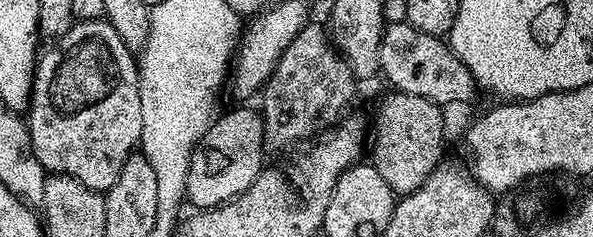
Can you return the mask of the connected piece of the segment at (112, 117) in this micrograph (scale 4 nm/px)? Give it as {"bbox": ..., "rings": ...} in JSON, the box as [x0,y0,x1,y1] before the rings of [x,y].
{"bbox":[26,20,142,192],"rings":[[[106,20],[73,21],[72,25],[68,27],[68,31],[59,35],[49,46],[52,47],[45,54],[43,51],[39,55],[36,77],[32,80],[32,96],[26,111],[26,125],[32,141],[32,151],[45,171],[56,176],[73,178],[75,182],[81,182],[87,190],[107,192],[114,184],[114,180],[118,180],[118,176],[122,172],[122,164],[126,164],[129,154],[139,147],[142,136],[142,100],[140,99],[140,71],[137,59],[134,57],[133,51],[128,50],[126,44],[122,44],[122,36],[118,36],[118,32],[114,32],[114,28]]]}

